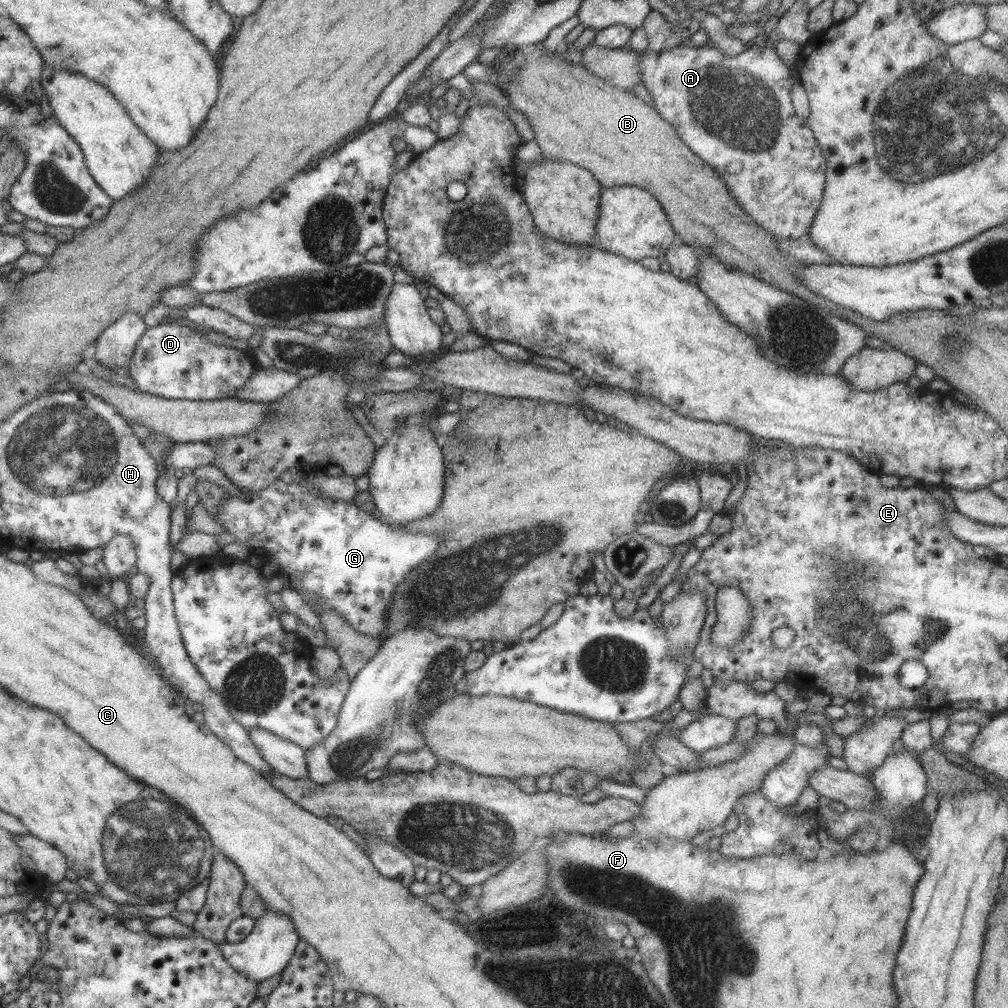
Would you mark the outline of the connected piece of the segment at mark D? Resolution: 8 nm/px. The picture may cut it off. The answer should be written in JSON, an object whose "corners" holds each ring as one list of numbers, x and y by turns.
{"corners":[[158,323,139,337,127,363,127,375,141,392,168,399,217,400,233,396,259,368,253,356,236,347,209,343,193,329]]}

